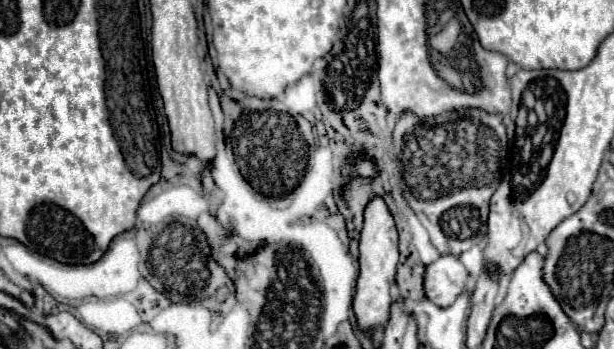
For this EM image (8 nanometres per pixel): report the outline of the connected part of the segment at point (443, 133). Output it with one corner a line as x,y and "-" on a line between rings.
463,108
451,110
433,118
419,118
411,112
403,112
395,126
395,134
403,140
401,150
401,176
403,192
411,208
417,212
421,224
429,232
433,246
441,254
459,256
471,246
479,244
487,234
489,200
499,186
499,152
501,152
501,130
505,130
501,114
489,114
483,108

